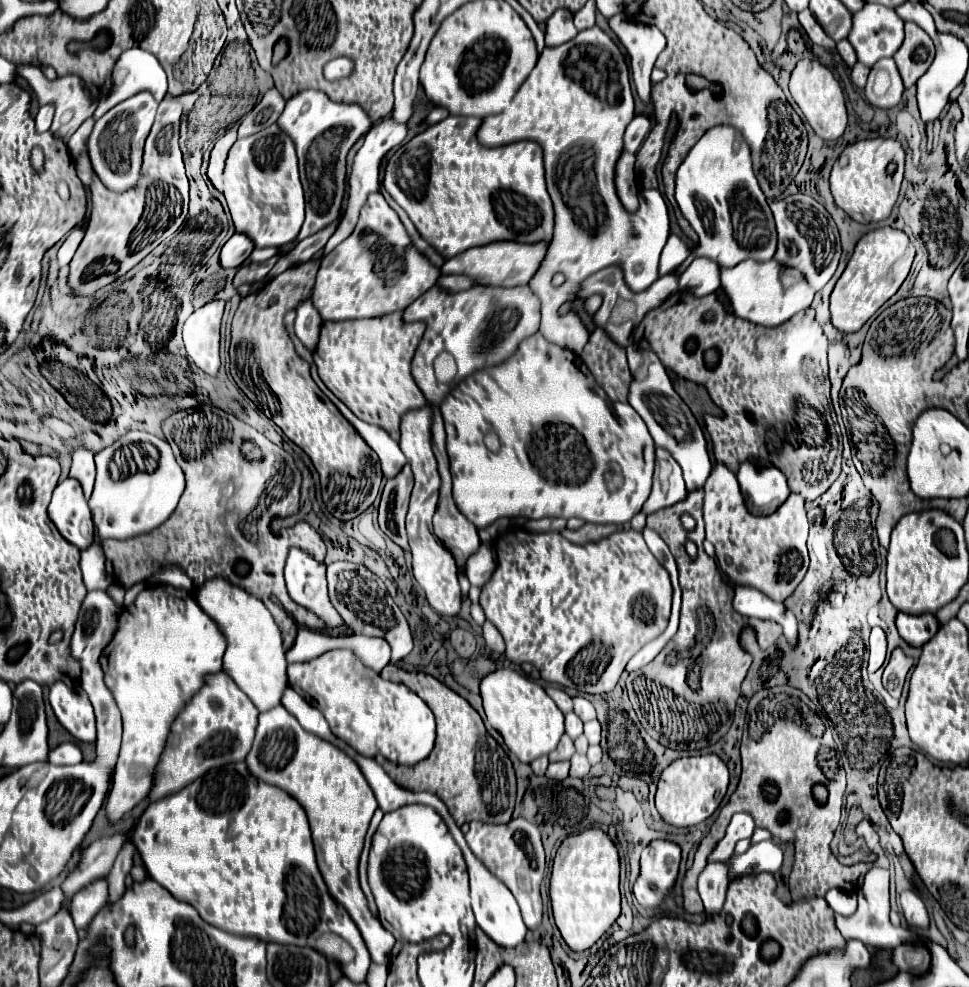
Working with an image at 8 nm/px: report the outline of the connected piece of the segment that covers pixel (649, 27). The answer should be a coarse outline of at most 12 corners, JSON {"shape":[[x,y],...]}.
{"shape":[[626,14],[608,20],[630,54],[638,96],[650,98],[650,72],[666,46],[654,24]]}

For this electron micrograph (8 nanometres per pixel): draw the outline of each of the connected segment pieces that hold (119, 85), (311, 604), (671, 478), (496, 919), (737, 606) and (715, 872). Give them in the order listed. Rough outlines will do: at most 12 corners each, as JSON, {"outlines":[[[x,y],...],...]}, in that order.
{"outlines":[[[142,48],[120,54],[112,90],[94,112],[148,90],[158,102],[168,84],[160,62]],[[292,548],[286,586],[292,600],[330,628],[342,618],[328,600],[326,564]],[[656,448],[652,492],[644,512],[652,514],[686,498],[678,462]],[[442,802],[436,804],[470,872],[478,926],[500,946],[526,936],[514,894],[468,848]],[[736,586],[734,610],[776,620],[790,646],[798,642],[794,614],[760,590]],[[726,862],[706,864],[698,892],[706,912],[722,912]]]}

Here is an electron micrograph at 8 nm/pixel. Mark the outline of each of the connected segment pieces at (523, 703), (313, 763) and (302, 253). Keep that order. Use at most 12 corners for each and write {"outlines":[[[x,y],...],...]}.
{"outlines":[[[532,678],[480,682],[488,722],[520,762],[550,754],[564,714]],[[284,706],[258,716],[252,776],[310,822],[332,898],[370,958],[396,940],[368,910],[358,860],[378,808],[358,764]],[[338,220],[300,240],[282,254],[270,270],[278,276],[298,262],[308,262],[322,252]]]}

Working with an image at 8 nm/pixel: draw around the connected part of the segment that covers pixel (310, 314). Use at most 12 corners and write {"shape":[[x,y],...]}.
{"shape":[[310,300],[296,308],[296,336],[314,350],[322,318]]}

